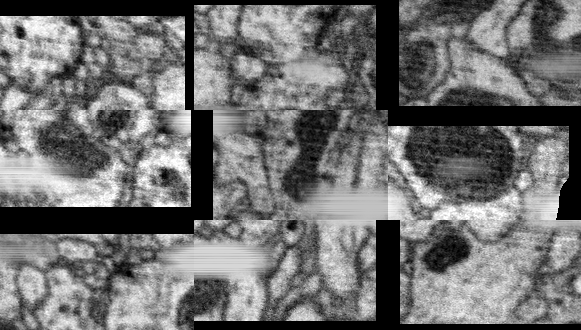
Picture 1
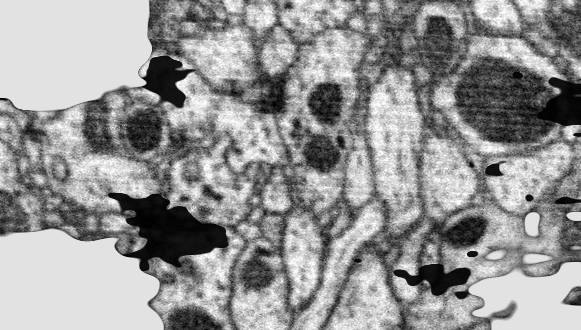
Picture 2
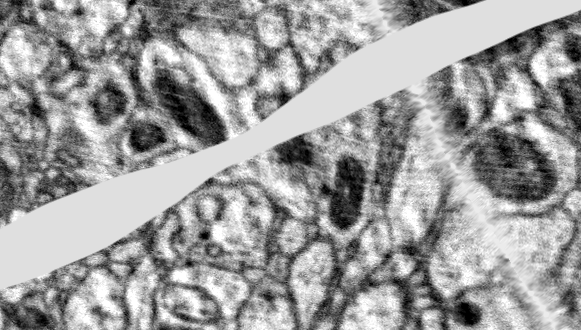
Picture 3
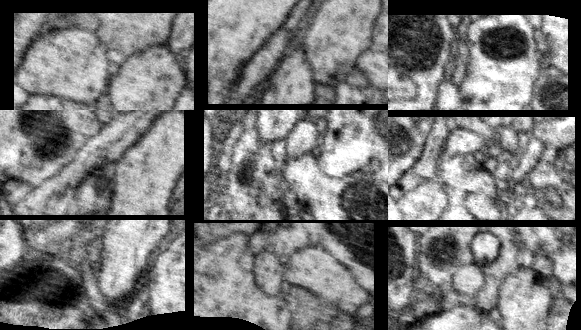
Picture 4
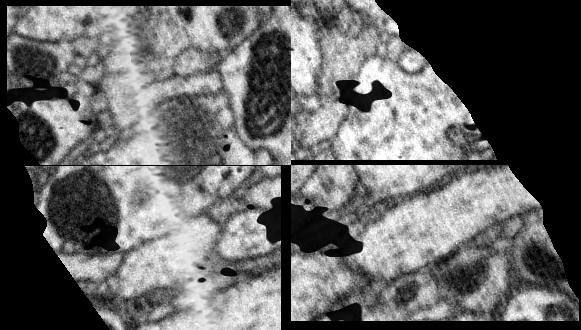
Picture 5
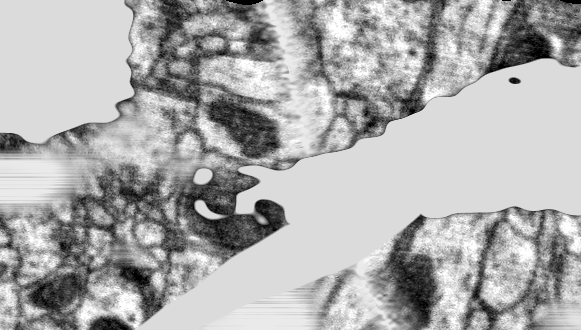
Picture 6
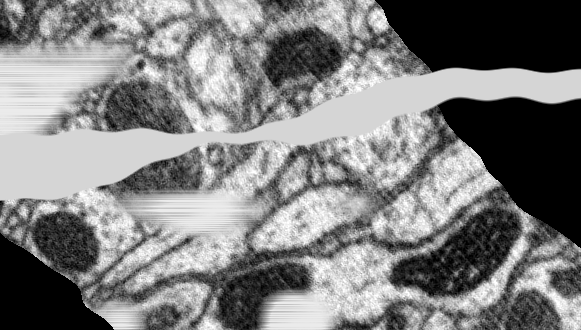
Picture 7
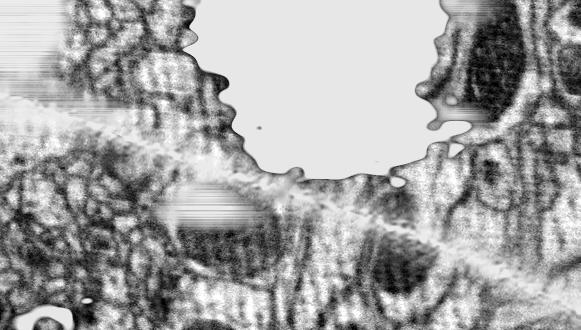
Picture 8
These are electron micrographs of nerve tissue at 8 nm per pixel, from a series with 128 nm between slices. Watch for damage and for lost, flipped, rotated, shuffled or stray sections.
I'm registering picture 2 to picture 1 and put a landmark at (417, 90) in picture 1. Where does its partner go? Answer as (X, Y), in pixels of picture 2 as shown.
(434, 59)

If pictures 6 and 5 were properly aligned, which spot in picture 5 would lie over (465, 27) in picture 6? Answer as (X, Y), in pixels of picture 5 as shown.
(471, 195)

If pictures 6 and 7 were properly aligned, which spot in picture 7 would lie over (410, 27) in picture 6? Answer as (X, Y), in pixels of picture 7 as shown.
(407, 149)

